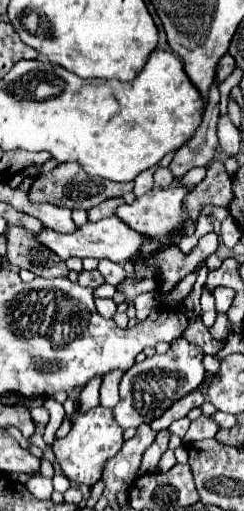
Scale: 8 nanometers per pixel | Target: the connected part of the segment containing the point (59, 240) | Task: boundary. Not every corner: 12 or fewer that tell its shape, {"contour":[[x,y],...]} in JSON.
{"contour":[[121,218],[87,222],[73,234],[37,236],[61,260],[125,262],[149,236]]}

